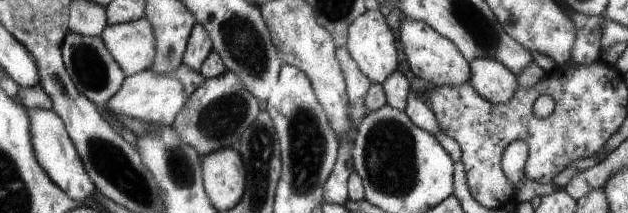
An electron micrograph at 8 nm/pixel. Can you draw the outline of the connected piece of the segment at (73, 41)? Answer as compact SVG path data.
M68 33L62 49L64 49L66 71L70 73L72 83L84 97L88 97L88 101L92 101L92 105L98 107L102 103L108 103L108 99L112 99L112 95L116 95L116 91L120 91L120 87L124 85L126 75L100 37L84 37Z

